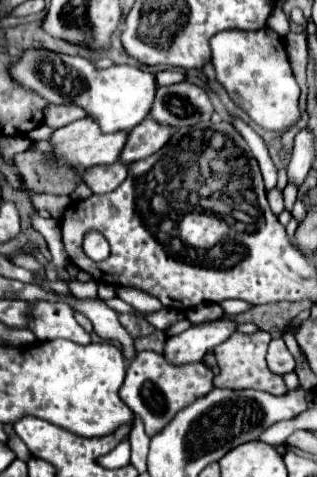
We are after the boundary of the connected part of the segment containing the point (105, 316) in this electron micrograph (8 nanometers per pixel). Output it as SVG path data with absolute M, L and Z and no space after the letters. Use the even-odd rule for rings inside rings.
M66 296L60 298L62 302L68 302L74 310L82 312L84 316L90 318L90 322L94 324L94 330L100 338L104 340L118 340L122 344L122 352L124 358L128 362L134 360L134 356L138 354L134 348L134 338L122 328L122 324L118 322L118 316L114 310L110 310L102 300L80 300L74 296Z

